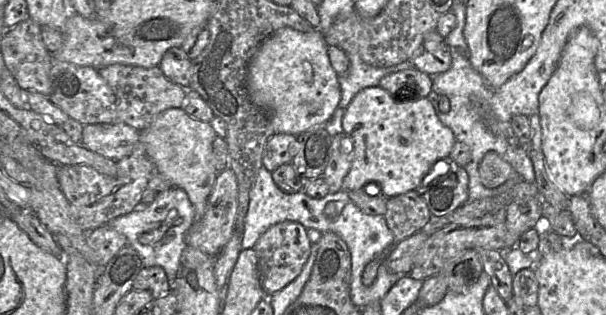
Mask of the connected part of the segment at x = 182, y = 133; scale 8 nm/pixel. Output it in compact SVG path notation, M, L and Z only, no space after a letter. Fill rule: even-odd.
M182 108L163 111L149 127L140 132L140 140L158 171L173 187L181 188L188 194L194 208L194 221L200 220L205 214L217 177L212 164L212 147L216 136L210 123L193 118Z

